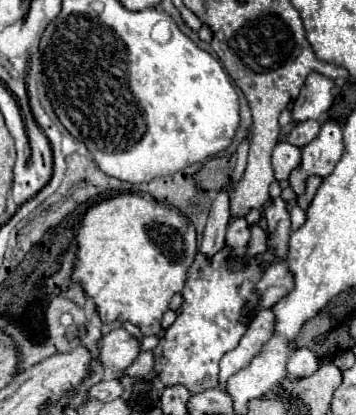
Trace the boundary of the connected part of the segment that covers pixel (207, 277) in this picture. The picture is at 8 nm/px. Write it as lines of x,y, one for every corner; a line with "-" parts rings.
224,244
214,256
204,256
202,252
196,254
192,266
188,268
188,278
186,278
184,288
182,288
184,302
178,310
176,322
164,332
158,346
152,350
152,354
154,354
154,372
156,372
158,380
164,386
182,384
192,394
204,392
208,388
218,388
218,364
220,364
220,360
226,352
230,352
238,346
240,338
248,330
248,322
252,320
254,310
260,304
256,284
262,278
268,264
272,264
272,262
262,262
262,254
242,256
242,258
234,256
232,248
228,244

